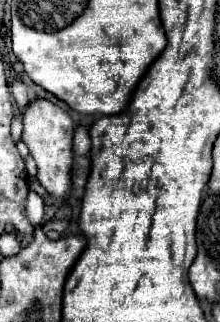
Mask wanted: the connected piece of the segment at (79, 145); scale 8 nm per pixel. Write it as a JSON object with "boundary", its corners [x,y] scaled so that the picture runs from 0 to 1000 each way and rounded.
{"boundary":[[[345,394],[327,450],[336,450],[336,481],[400,481],[400,469],[409,469],[409,419],[400,419],[391,394]]]}

